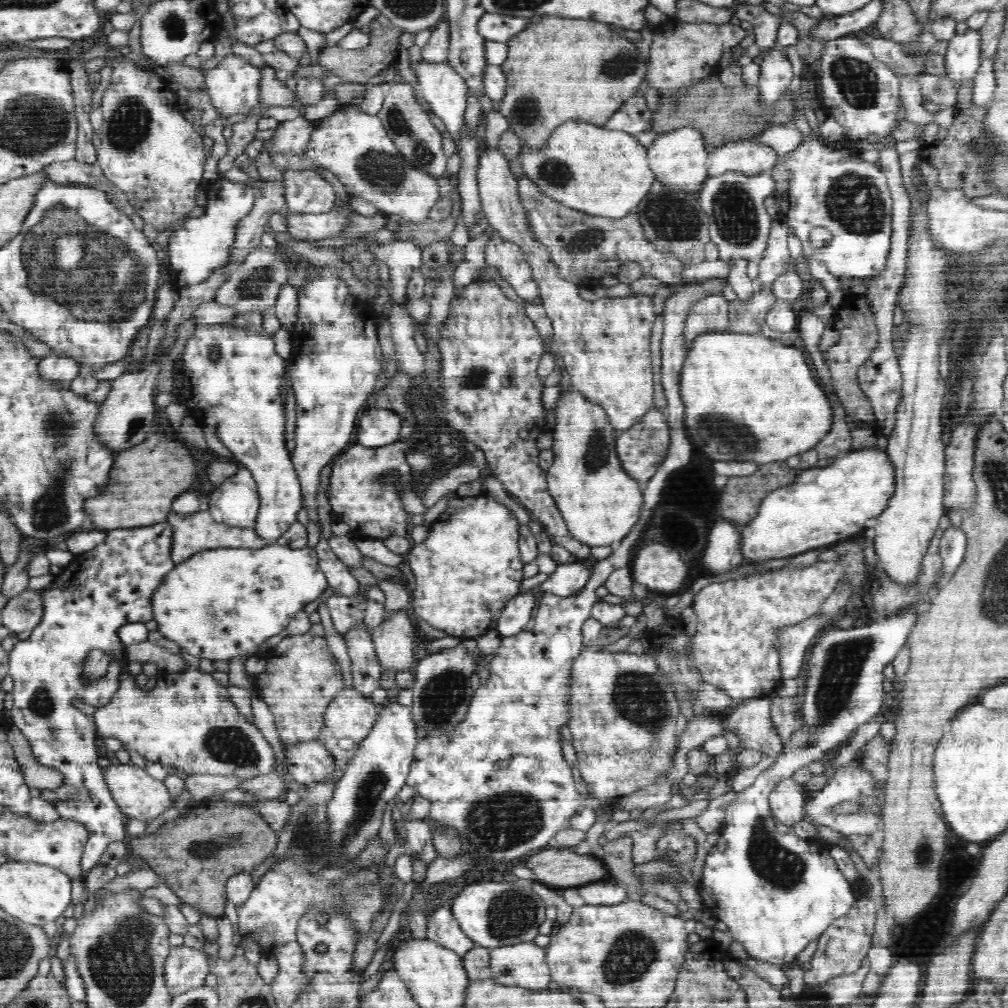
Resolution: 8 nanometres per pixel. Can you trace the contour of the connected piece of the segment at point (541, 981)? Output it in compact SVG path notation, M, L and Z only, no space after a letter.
M533 941L491 950L490 970L494 982L504 986L546 988L550 984L547 948Z

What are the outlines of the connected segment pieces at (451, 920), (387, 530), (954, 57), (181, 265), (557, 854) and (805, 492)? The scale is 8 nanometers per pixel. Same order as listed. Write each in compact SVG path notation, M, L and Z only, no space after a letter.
M446 906L438 907L426 917L427 940L440 944L440 947L448 948L461 957L475 948L476 944L466 936L460 923Z
M402 438L392 444L376 448L368 448L358 443L349 447L332 466L327 490L327 498L330 498L332 514L334 514L332 520L348 524L351 530L356 530L364 537L374 536L381 541L390 536L405 536L408 533L408 526L410 526L410 516L402 508L400 492L404 488L412 486L412 468L406 462L406 456L411 452L410 446L412 444Z
M966 29L950 40L944 58L946 77L960 86L964 79L974 79L980 60L980 30Z
M218 178L216 182L210 183L206 190L214 192L214 202L208 202L205 211L200 217L186 220L183 225L173 231L168 240L168 260L170 261L170 279L180 289L204 283L212 274L228 264L232 255L232 244L235 244L236 228L239 227L241 219L250 215L255 203L255 188L246 183L233 183L226 178Z
M566 847L544 848L530 855L525 866L542 884L582 886L606 876L606 866L593 854L574 854Z
M876 446L871 449L850 450L847 453L838 455L836 460L825 468L811 468L806 470L806 472L803 470L802 474L797 476L792 484L769 492L759 506L756 518L752 518L750 522L744 525L744 528L740 527L740 533L742 533L742 542L740 542L742 546L740 546L740 549L742 549L743 563L761 563L771 558L786 558L800 554L800 552L836 547L838 543L850 540L851 536L862 532L864 528L866 529L864 525L866 520L877 517L888 506L888 502L892 498L892 494L894 494L894 488L895 468L893 467L893 462L889 459L889 454L886 451L877 449Z

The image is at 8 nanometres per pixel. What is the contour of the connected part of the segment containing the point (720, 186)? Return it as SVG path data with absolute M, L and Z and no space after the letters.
M770 170L757 175L744 175L740 171L726 171L708 177L699 191L700 206L709 218L709 235L718 247L720 260L742 259L757 262L762 258L774 217L766 211L764 200L773 196L775 182Z

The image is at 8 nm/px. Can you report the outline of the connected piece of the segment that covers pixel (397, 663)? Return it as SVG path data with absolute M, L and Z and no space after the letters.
M396 611L388 620L372 629L376 659L384 669L401 671L412 669L415 664L412 656L418 639L416 627L412 625L408 615L407 612Z

